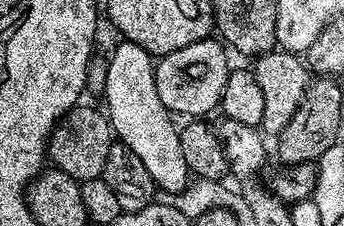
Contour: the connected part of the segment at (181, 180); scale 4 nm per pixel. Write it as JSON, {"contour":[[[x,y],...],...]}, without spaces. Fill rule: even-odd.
{"contour":[[[119,41],[119,44],[111,51],[111,60],[106,60],[101,94],[107,98],[105,114],[111,121],[114,138],[123,146],[133,149],[133,153],[137,153],[137,157],[141,157],[141,165],[145,165],[145,169],[149,169],[149,177],[155,182],[156,188],[160,192],[180,193],[188,187],[189,172],[185,165],[185,156],[181,153],[179,127],[177,123],[174,123],[176,120],[173,118],[172,112],[168,111],[165,105],[161,105],[161,97],[157,97],[155,64],[156,60],[148,51],[141,49],[141,45]]]}

